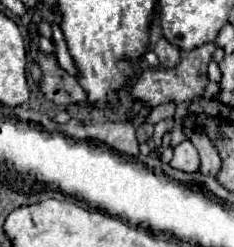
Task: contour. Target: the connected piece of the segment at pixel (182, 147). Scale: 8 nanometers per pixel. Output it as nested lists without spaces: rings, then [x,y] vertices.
[[[182,141],[174,149],[174,157],[172,157],[170,165],[178,171],[196,173],[196,171],[200,171],[200,155],[198,155],[196,147],[190,141]]]

